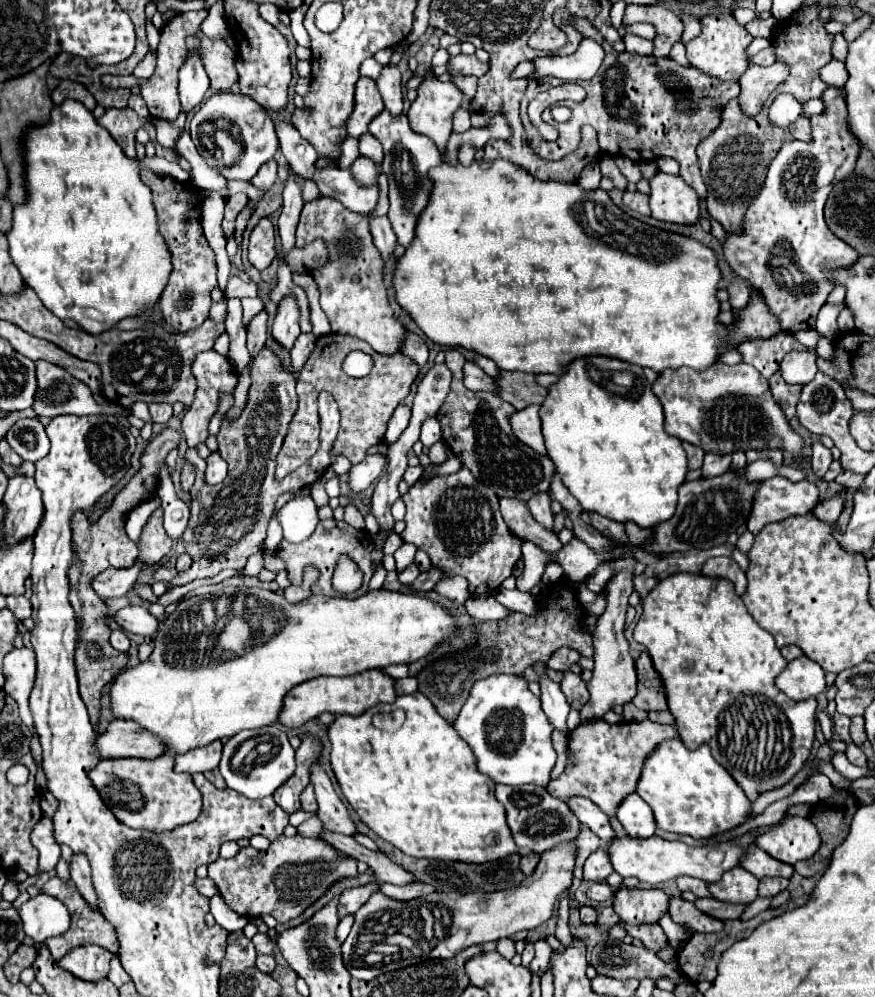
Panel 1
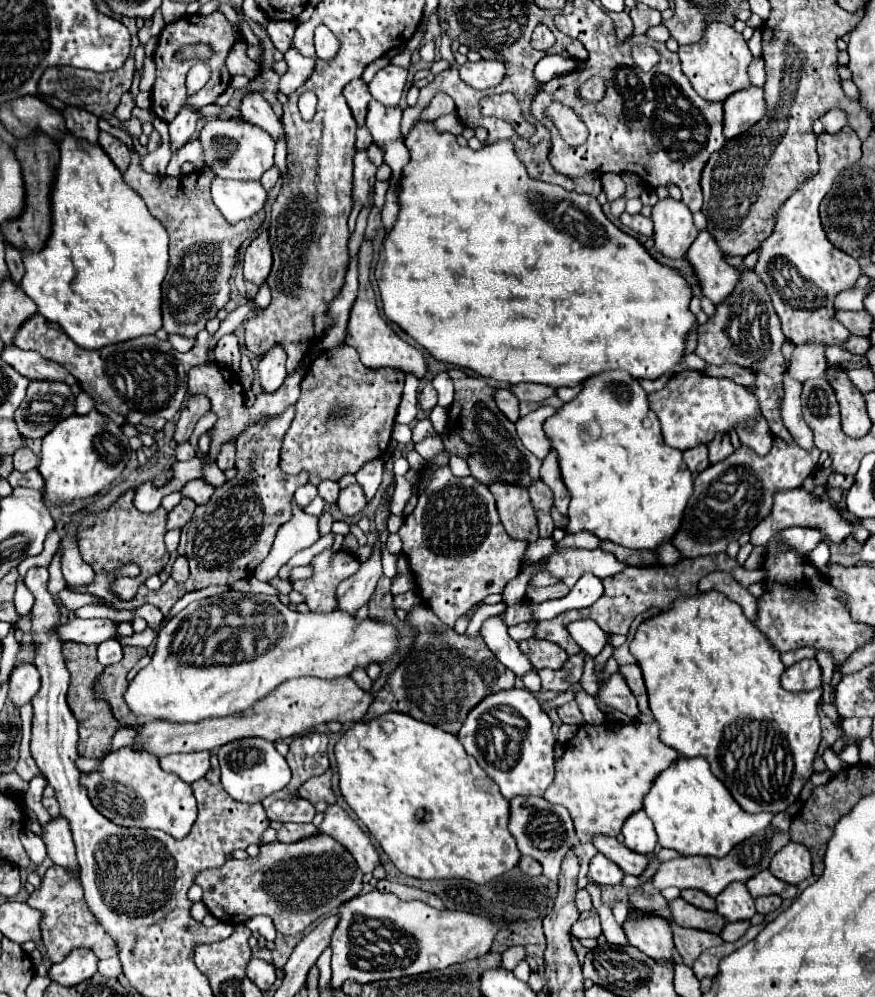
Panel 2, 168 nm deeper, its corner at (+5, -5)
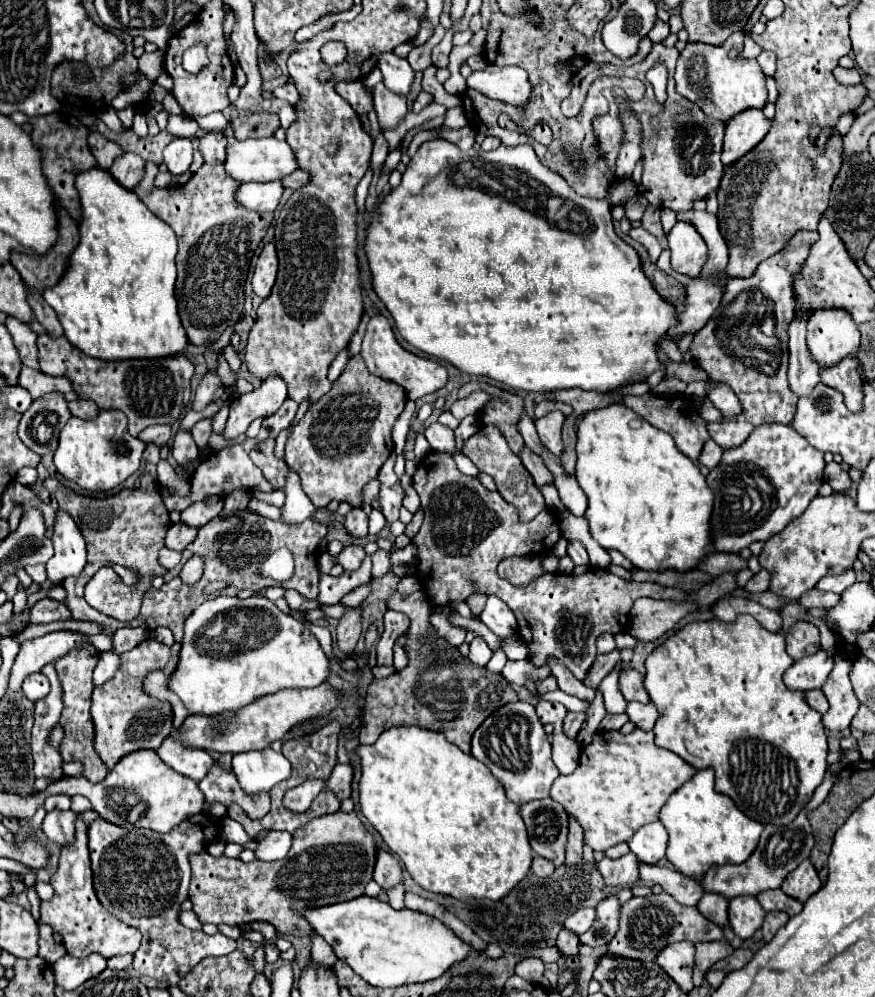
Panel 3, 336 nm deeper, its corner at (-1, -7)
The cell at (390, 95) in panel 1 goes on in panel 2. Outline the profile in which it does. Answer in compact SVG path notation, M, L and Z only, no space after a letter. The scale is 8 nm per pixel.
M385 66L381 68L375 78L369 82L369 92L375 100L385 106L397 106L407 82L407 68L401 66Z

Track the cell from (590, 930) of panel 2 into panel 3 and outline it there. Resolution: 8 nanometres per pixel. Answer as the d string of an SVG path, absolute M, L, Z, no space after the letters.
M609 896L597 904L597 918L593 926L579 936L581 944L587 946L603 946L609 944L609 940L617 932L617 920L619 920L619 902L617 896Z

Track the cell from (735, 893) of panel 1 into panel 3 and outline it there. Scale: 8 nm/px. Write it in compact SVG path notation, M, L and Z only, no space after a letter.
M737 896L729 902L729 924L737 936L751 938L753 932L761 926L765 910L755 896Z

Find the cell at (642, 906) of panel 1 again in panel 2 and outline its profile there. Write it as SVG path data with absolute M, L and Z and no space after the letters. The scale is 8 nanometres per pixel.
M635 918L631 930L627 930L629 944L639 948L653 960L673 962L673 930L665 918Z

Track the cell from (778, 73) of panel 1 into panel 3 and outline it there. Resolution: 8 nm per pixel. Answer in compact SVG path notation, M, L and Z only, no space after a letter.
M747 108L745 112L737 114L733 120L729 120L725 128L721 162L729 166L733 160L739 160L743 154L747 154L753 146L757 146L763 140L769 128L771 120L765 118L763 110L759 108Z

